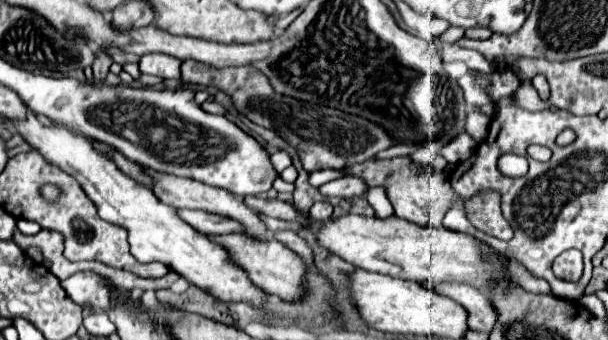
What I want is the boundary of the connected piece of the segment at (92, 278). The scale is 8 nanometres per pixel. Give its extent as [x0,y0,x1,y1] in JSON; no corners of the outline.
[60,273,110,311]

